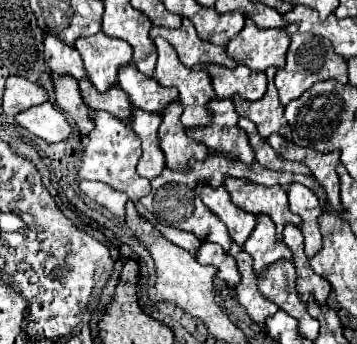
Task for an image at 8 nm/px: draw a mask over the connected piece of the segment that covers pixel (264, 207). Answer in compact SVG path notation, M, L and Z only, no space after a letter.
M226 177L224 187L226 191L230 191L232 201L240 209L254 215L260 215L260 213L268 215L276 225L278 239L282 239L282 229L286 223L294 223L294 225L302 223L302 219L288 209L288 195L282 187L266 187L266 185L258 185L248 179L236 179L236 177Z

